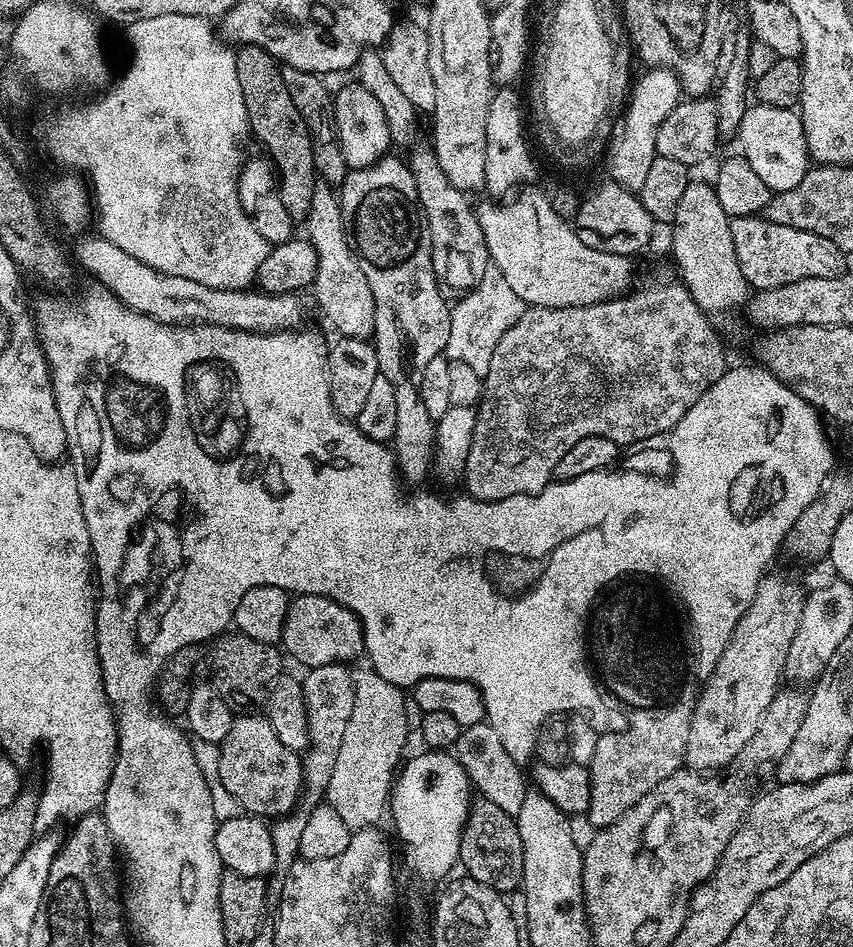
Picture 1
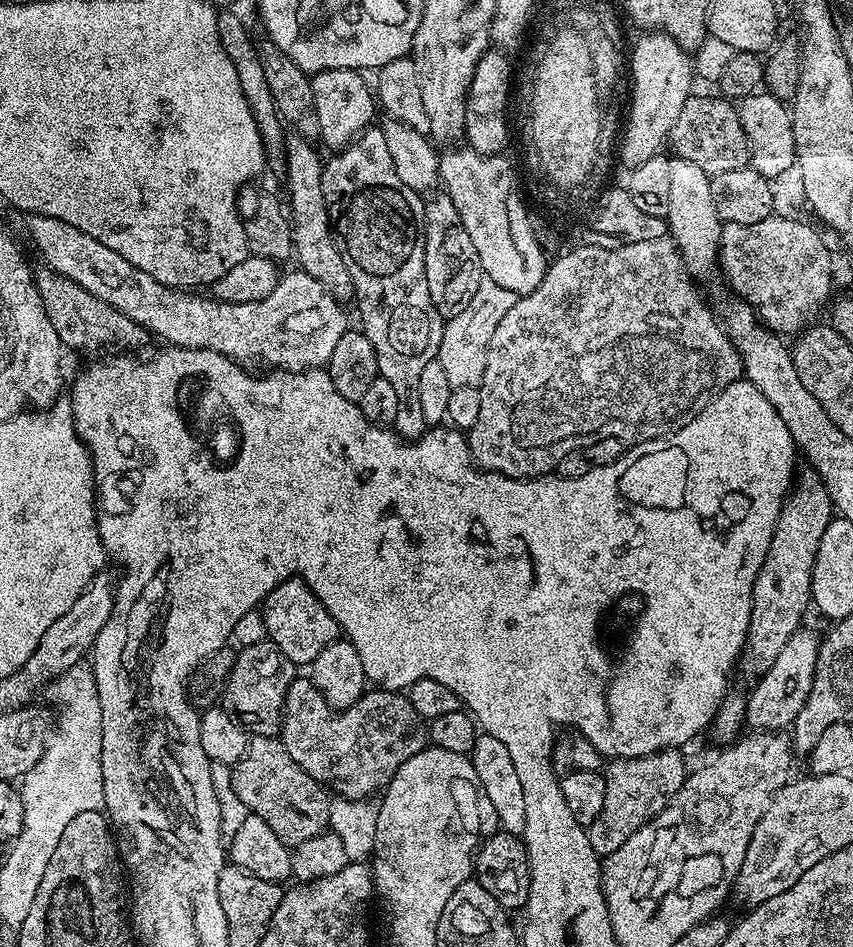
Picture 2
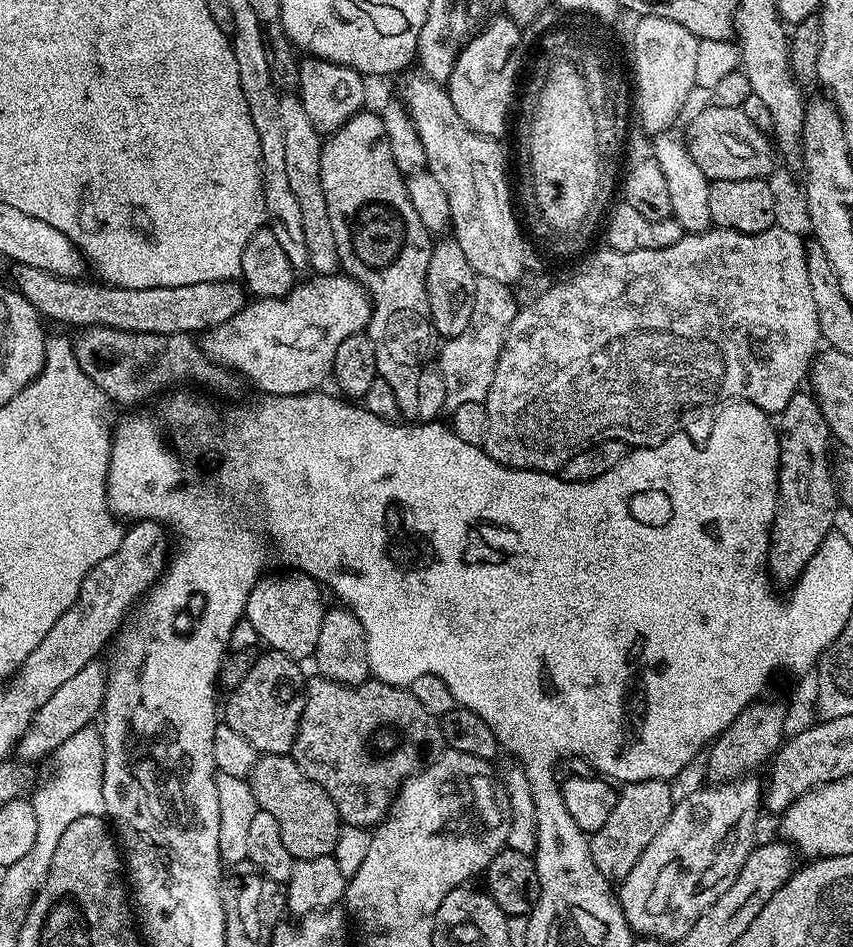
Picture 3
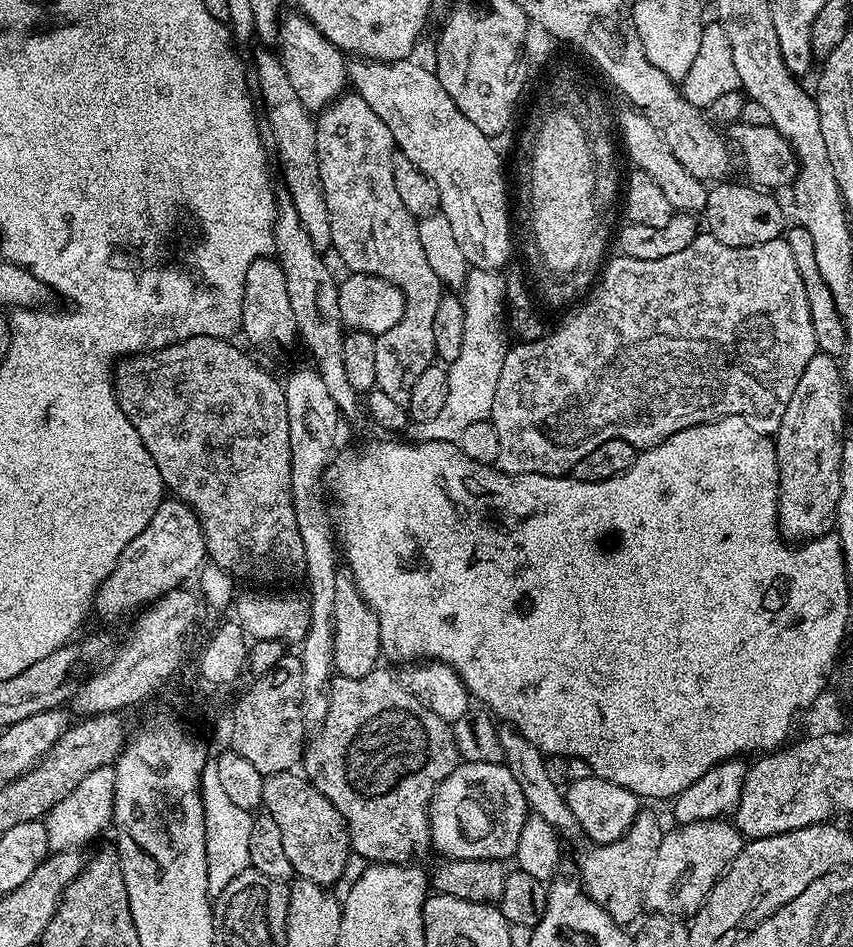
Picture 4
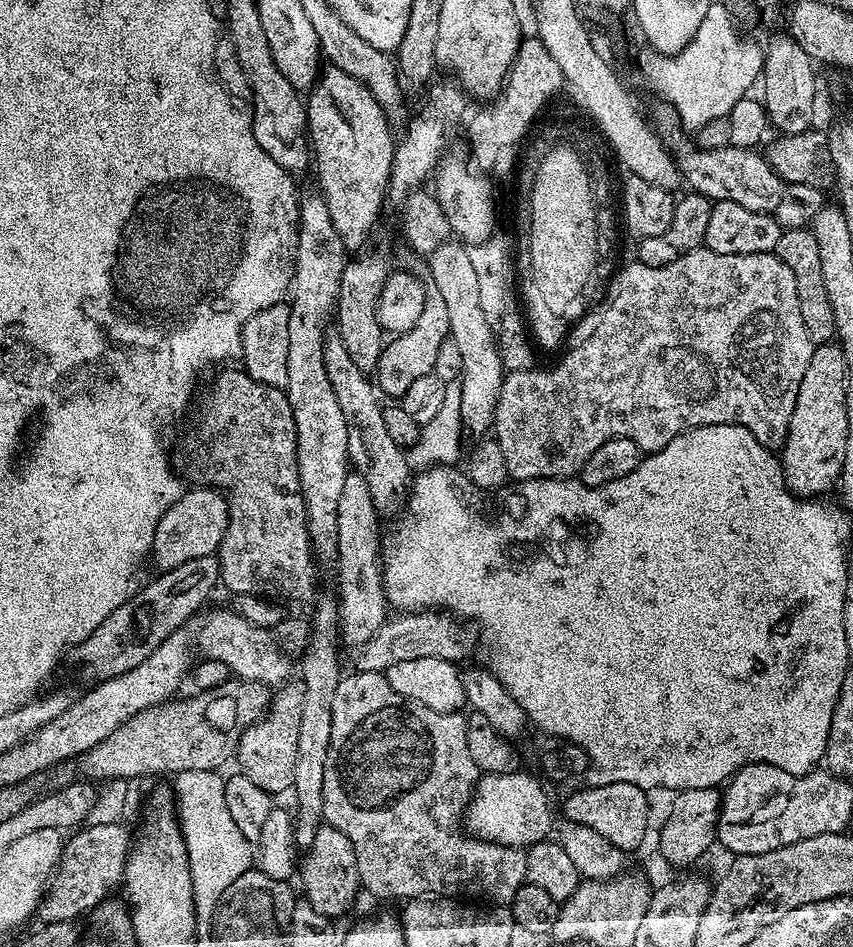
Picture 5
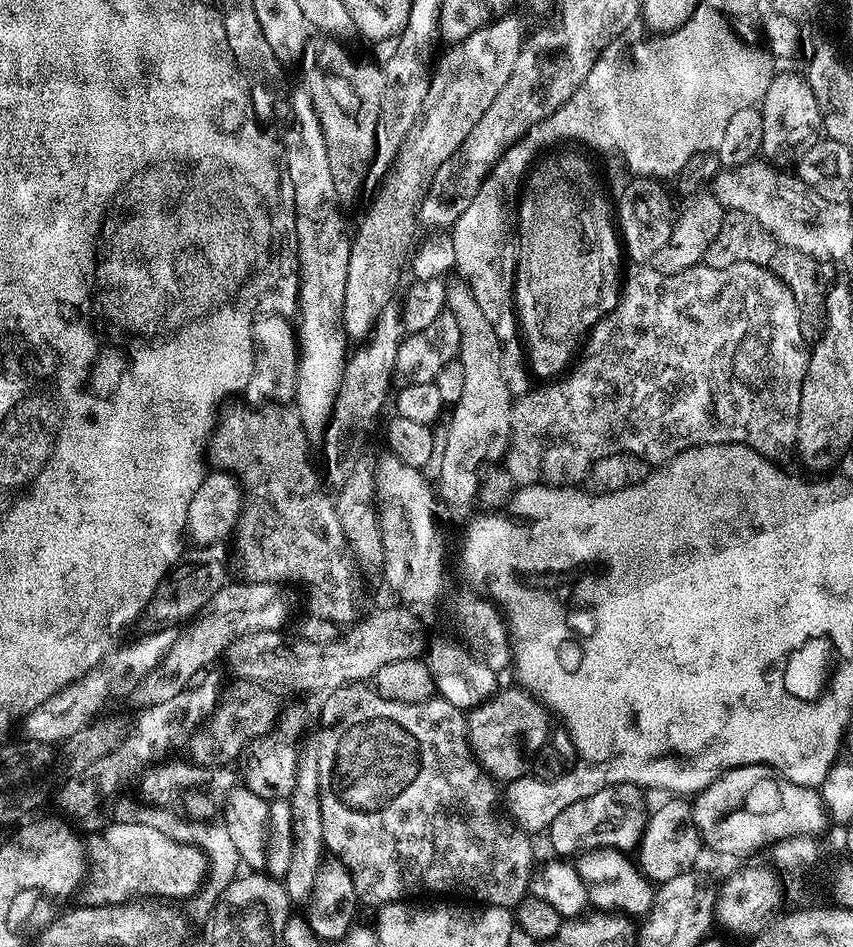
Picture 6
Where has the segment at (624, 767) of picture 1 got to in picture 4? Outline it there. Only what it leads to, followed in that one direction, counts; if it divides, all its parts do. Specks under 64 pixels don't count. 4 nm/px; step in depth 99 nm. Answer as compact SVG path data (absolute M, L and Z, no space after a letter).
M647 810L637 812L630 830L622 834L613 844L597 844L583 853L585 863L585 886L593 898L602 903L606 910L614 916L614 920L629 925L641 913L643 887L646 886L646 874L650 870L654 858L658 854L658 846L662 842L665 829L651 816Z

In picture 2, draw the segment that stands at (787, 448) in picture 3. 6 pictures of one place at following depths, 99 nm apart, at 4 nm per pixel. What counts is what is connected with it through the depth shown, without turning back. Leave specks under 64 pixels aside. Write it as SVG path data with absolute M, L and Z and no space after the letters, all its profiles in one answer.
M804 466L795 473L794 483L783 501L779 505L778 515L772 526L770 538L770 550L766 550L766 558L762 562L762 570L758 570L758 578L754 582L752 591L752 613L750 614L750 626L748 627L748 642L744 645L742 653L742 668L752 675L752 678L763 676L764 672L774 666L778 654L786 650L786 642L796 632L801 631L804 615L812 604L812 575L814 574L814 562L818 554L818 542L822 542L822 534L826 534L826 526L834 519L832 499L826 490L826 486L820 480L820 475L810 466Z

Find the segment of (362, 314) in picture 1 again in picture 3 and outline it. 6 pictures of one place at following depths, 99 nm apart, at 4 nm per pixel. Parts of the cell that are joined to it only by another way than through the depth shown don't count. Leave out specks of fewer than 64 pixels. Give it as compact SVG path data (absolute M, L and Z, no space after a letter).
M281 95L278 106L282 117L286 142L286 175L298 207L302 209L302 230L306 234L308 268L321 276L331 276L341 271L338 246L334 242L334 230L330 226L330 210L326 210L326 194L322 194L322 133L306 115L306 106L299 95Z

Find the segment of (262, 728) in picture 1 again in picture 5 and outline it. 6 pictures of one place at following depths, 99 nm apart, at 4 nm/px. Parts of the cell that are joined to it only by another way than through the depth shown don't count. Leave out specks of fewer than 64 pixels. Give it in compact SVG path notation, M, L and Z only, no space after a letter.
M320 826L316 831L316 840L310 850L303 853L298 864L298 880L304 883L303 899L318 914L337 918L356 900L356 892L361 891L360 875L354 858L352 843L336 828Z

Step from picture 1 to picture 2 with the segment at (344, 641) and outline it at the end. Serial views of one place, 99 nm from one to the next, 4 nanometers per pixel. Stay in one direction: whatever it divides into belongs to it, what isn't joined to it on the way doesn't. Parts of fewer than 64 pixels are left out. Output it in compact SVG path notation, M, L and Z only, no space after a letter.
M299 578L274 586L263 602L262 613L267 639L276 644L278 650L282 650L282 654L297 666L311 665L312 660L318 658L318 654L322 654L322 650L326 650L326 646L330 646L330 642L341 635L340 627L330 610L322 606L319 598Z

